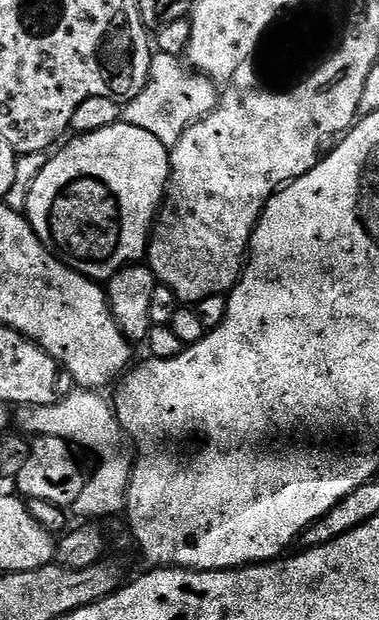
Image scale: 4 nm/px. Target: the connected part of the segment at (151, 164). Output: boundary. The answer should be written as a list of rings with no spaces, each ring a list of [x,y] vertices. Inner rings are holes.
[[[120,120],[108,128],[100,128],[100,132],[71,137],[65,145],[55,149],[47,157],[40,176],[36,176],[32,192],[28,192],[28,204],[24,213],[47,250],[76,272],[102,284],[117,270],[143,261],[162,199],[166,196],[168,179],[168,147],[160,144],[152,132],[144,132],[144,128],[136,128]]]

